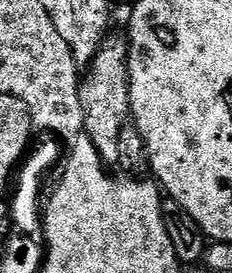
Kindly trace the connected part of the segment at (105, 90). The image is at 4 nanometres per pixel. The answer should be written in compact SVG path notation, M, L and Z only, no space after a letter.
M107 35L89 68L79 82L79 98L83 112L83 133L97 147L104 166L120 164L120 133L131 117L131 80L127 70L129 41L126 36Z

